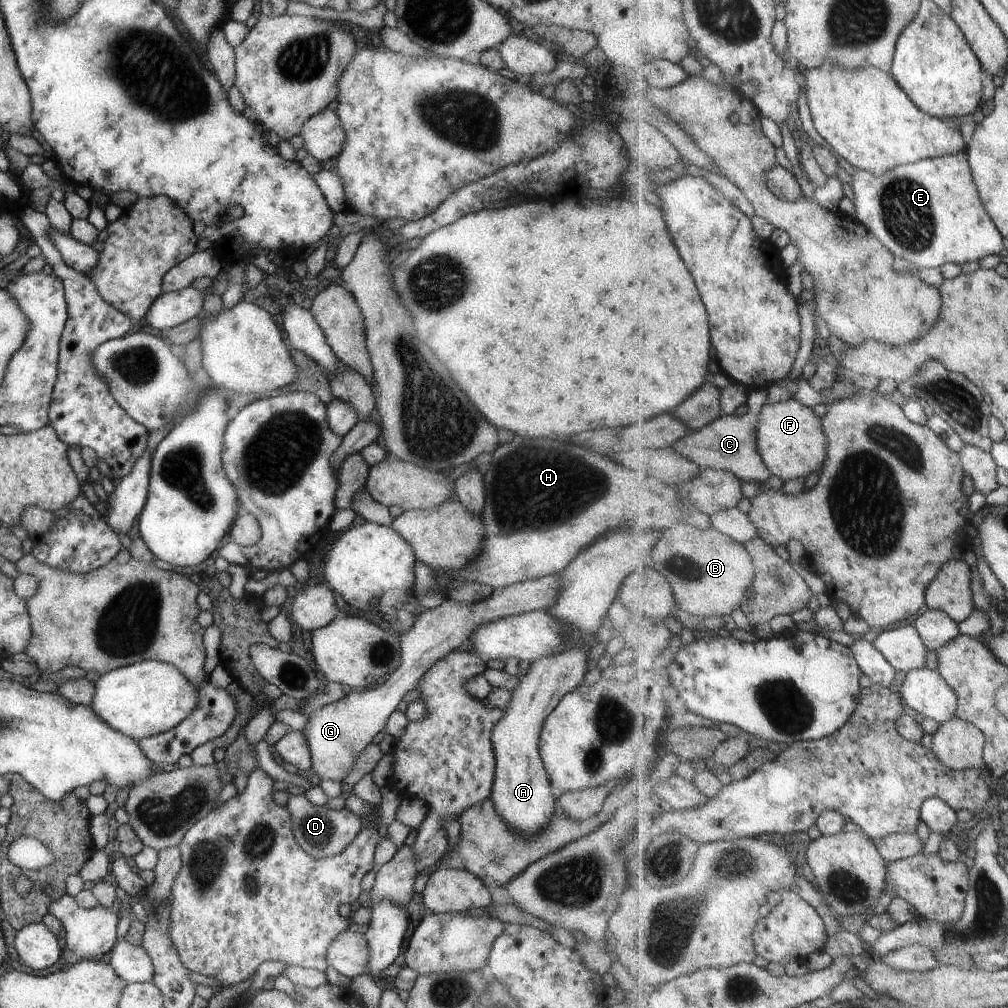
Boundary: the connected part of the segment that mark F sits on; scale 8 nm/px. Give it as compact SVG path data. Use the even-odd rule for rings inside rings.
M792 397L761 408L757 425L758 448L773 476L784 482L796 478L805 480L813 472L821 474L828 458L829 442L822 424L822 419L811 408L799 404Z

